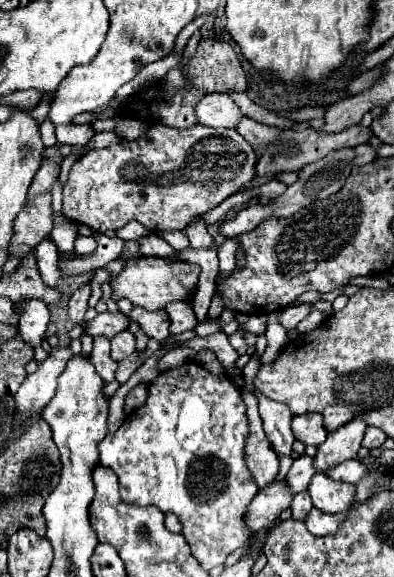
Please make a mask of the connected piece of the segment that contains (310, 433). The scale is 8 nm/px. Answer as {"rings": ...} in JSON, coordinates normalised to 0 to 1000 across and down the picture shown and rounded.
{"rings":[[[802,714],[772,718],[772,721],[746,721],[741,749],[746,749],[751,763],[761,763],[772,769],[792,769],[792,773],[812,773],[832,756],[832,745],[817,735],[817,721]]]}

